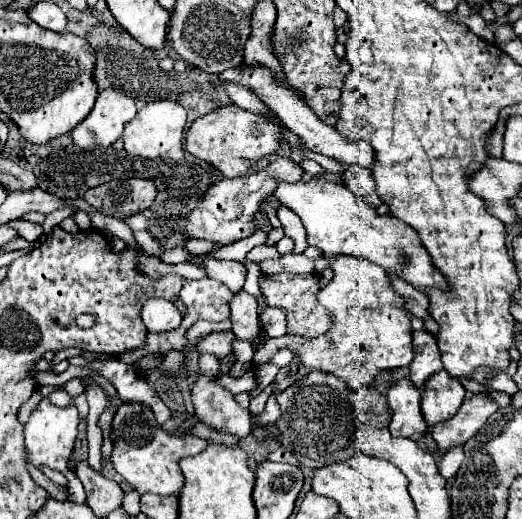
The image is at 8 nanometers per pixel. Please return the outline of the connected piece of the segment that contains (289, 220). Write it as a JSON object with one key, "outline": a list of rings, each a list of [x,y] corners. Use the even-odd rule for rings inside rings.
{"outline":[[[278,207],[278,219],[282,223],[282,229],[284,229],[284,235],[290,237],[296,247],[294,247],[294,255],[300,255],[304,253],[304,249],[308,247],[306,243],[306,231],[302,227],[302,221],[298,219],[298,215],[294,215],[294,211],[290,211],[288,207]]]}

